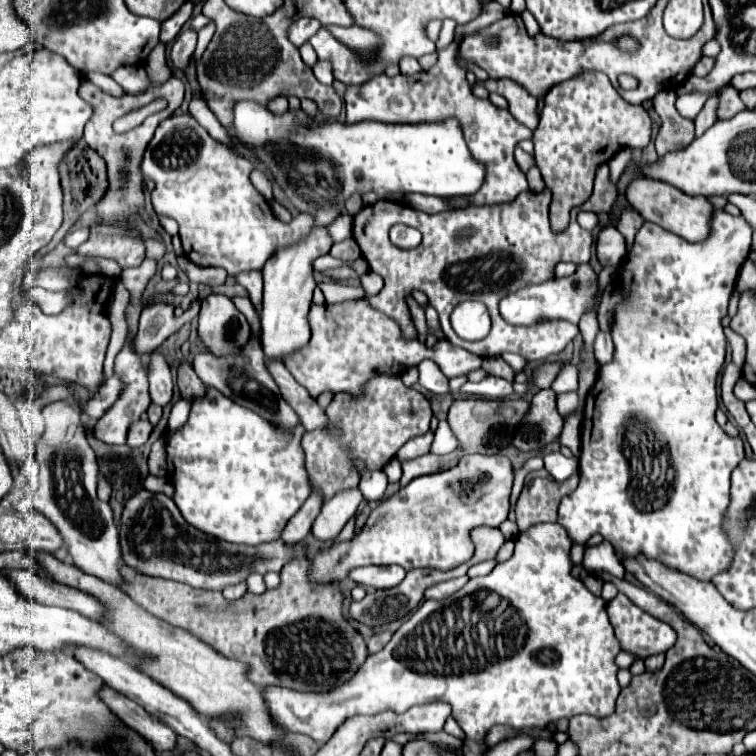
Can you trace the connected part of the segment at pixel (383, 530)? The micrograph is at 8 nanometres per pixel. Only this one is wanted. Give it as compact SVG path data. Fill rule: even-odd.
M472 454L464 456L458 466L414 478L408 486L400 488L392 498L384 500L366 520L366 526L362 532L348 542L334 544L324 552L318 552L312 560L310 578L316 582L334 582L348 574L348 570L356 566L386 566L386 564L398 564L404 570L414 568L438 568L438 570L450 570L460 566L462 562L470 560L474 554L474 544L470 538L470 532L476 526L500 526L508 518L508 506L510 506L510 492L512 492L512 462L504 454L496 456L482 456Z

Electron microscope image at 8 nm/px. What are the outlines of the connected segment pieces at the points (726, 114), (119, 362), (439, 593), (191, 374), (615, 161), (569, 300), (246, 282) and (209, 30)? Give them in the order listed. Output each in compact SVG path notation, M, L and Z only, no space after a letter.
M724 86L718 98L720 98L720 106L718 106L718 118L720 120L732 118L736 112L740 112L740 110L746 108L742 104L742 100L738 98L738 90L734 90L732 86Z
M126 344L126 346L118 352L114 370L116 370L116 374L122 378L122 382L124 382L126 386L124 386L124 392L122 392L122 396L118 398L118 402L96 422L96 426L94 426L94 436L96 436L98 440L106 442L106 444L124 444L130 424L132 424L132 422L138 422L140 416L142 416L142 414L148 410L148 406L150 406L148 378L146 378L146 372L144 372L142 364L140 364L140 356L130 350L130 344Z
M462 576L462 578L454 578L454 580L446 580L446 582L440 582L440 584L436 584L436 586L430 586L430 588L426 590L424 598L444 600L444 598L448 598L450 594L454 594L456 590L460 590L466 582L468 582L466 576Z
M182 362L178 368L178 386L180 386L182 398L188 402L192 402L192 396L204 394L204 384L198 380L196 372L188 362Z
M620 150L620 154L616 154L612 158L612 162L608 162L610 172L612 172L612 182L616 182L622 176L622 172L628 168L628 164L632 162L632 158L634 158L634 150L628 150L628 152Z
M578 264L576 272L568 278L554 278L542 284L524 286L524 290L516 290L516 294L508 294L500 300L500 314L508 323L517 326L537 324L542 320L568 320L578 324L584 312L596 310L598 296L598 274L590 264Z
M256 270L250 272L240 272L234 276L238 284L242 284L250 292L250 300L256 306L256 312L260 312L260 302L262 302L262 274Z
M210 23L198 32L197 45L194 52L194 62L200 62L201 55L210 43L215 30L215 24Z

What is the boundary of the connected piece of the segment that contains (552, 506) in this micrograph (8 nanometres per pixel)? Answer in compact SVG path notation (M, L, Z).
M536 478L522 488L516 504L516 522L520 532L528 530L540 522L556 522L556 512L562 496L572 492L572 488L544 488L544 480Z

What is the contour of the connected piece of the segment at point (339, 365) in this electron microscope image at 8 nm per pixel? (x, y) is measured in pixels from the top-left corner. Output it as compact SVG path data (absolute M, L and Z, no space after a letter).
M364 298L350 300L342 304L324 304L310 308L308 314L312 338L310 342L296 352L294 356L284 358L290 374L316 398L322 392L350 392L360 394L362 386L376 372L400 374L408 366L416 366L426 358L440 360L440 370L448 376L468 374L482 366L482 358L470 354L464 348L456 347L446 339L440 340L440 346L428 348L418 340L404 340L400 328L394 320L386 318L382 312L374 310Z

